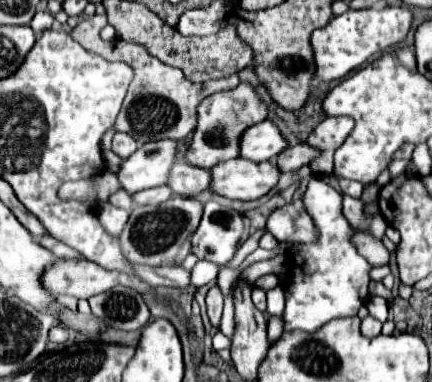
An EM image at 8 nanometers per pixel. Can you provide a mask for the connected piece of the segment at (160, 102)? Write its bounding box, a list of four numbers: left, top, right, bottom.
[70,16,240,142]

